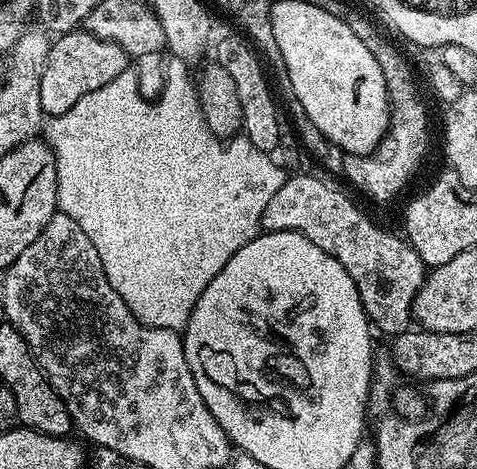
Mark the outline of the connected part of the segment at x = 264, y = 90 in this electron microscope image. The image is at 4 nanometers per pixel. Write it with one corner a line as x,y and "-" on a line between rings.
243,34
224,35
216,43
215,62
230,73
234,89
238,89
238,101
242,105
242,131
246,138
259,151
270,152
279,143
278,117
281,112
276,108
276,99
272,96
272,87
264,76
264,67
260,64
261,56
254,50
253,44

